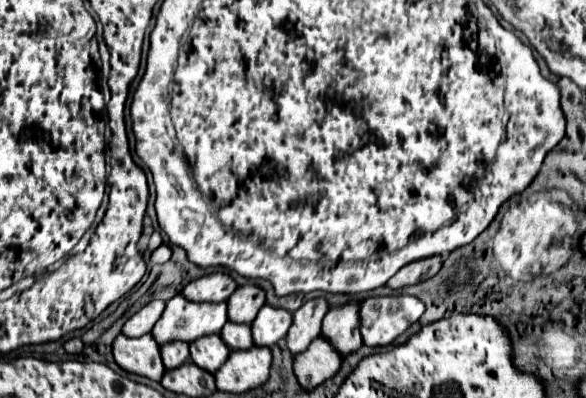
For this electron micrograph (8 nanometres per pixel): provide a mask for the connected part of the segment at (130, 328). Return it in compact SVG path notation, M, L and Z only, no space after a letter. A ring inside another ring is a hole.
M160 299L150 301L148 305L144 305L136 315L132 315L132 317L124 323L122 335L126 335L126 337L142 337L142 335L150 333L152 327L154 327L154 323L160 319L160 315L162 315L162 311L164 311L164 305L166 305L166 303L162 303Z

